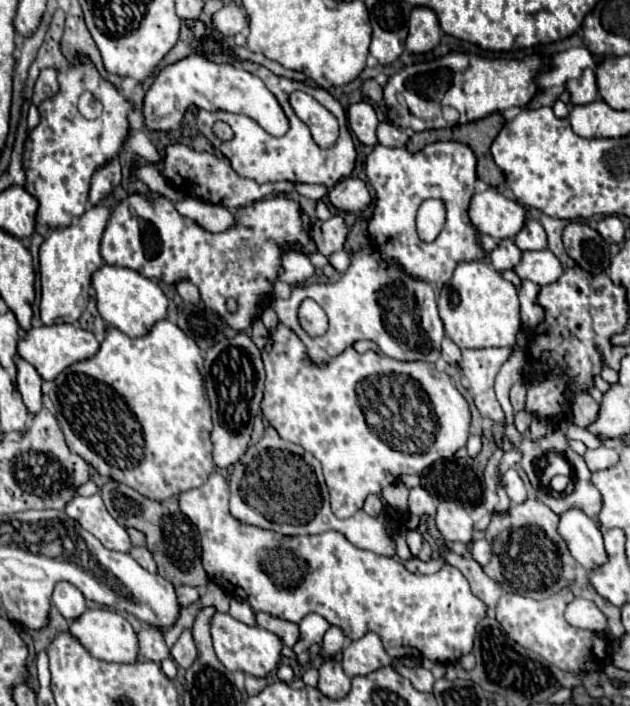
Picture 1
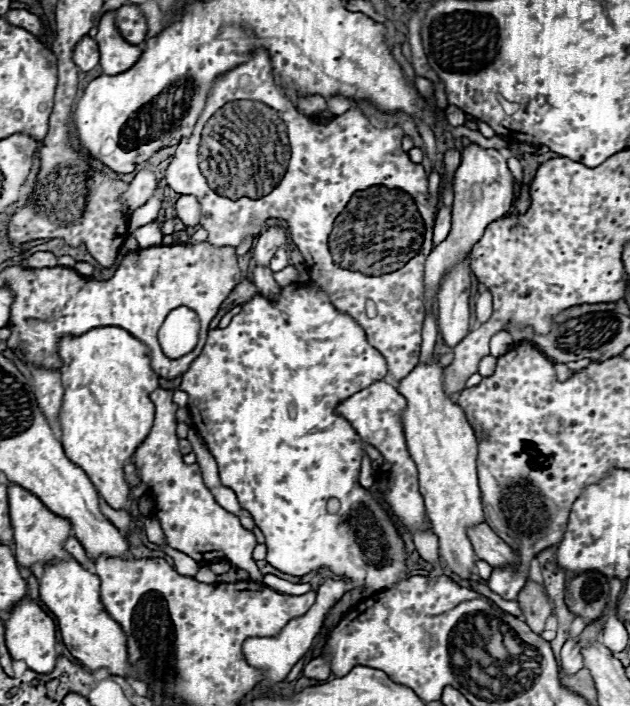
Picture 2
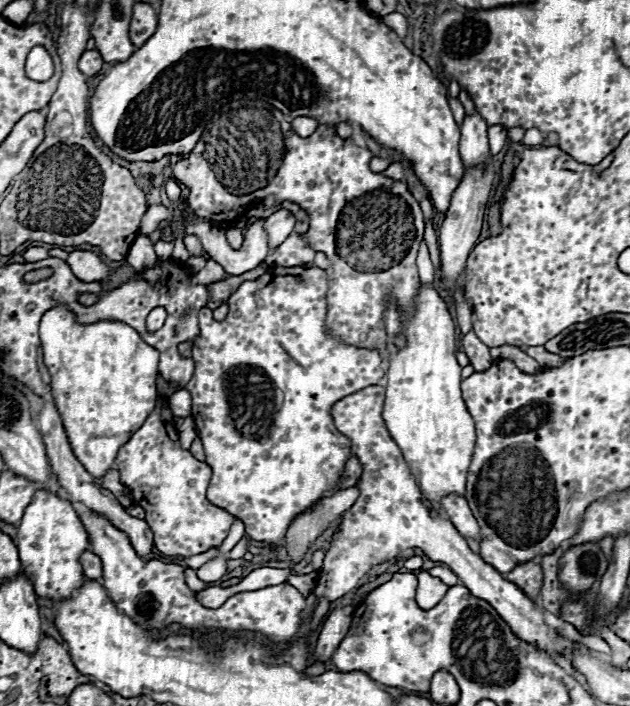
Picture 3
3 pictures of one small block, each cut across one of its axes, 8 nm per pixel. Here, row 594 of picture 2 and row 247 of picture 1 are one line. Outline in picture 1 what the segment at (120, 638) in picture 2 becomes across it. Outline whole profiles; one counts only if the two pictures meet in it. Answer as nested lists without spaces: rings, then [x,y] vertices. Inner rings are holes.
[[[90,206],[80,218],[76,218],[70,226],[54,228],[50,236],[40,246],[40,282],[42,282],[42,300],[40,300],[40,316],[46,326],[62,324],[62,322],[78,322],[80,314],[86,308],[84,288],[90,286],[92,274],[104,264],[100,256],[100,240],[110,218],[110,208]]]

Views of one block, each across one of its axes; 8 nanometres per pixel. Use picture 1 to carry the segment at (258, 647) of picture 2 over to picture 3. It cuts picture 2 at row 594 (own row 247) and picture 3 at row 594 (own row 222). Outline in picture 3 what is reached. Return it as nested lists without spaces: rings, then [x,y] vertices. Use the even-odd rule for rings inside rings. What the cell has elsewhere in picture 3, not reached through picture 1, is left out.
[[[368,386],[356,394],[344,396],[332,406],[332,418],[336,428],[352,440],[352,454],[362,462],[362,476],[358,482],[360,496],[350,510],[344,512],[338,532],[332,536],[332,546],[326,552],[324,566],[318,576],[318,586],[314,590],[316,598],[326,598],[334,602],[344,594],[358,588],[358,580],[376,564],[396,558],[402,550],[420,548],[424,554],[440,564],[446,564],[462,584],[476,596],[486,600],[496,612],[512,626],[518,638],[536,644],[540,650],[554,652],[554,640],[560,638],[550,626],[544,624],[540,608],[512,582],[508,582],[500,572],[488,566],[478,554],[468,548],[468,542],[458,534],[444,514],[432,518],[430,502],[422,498],[416,480],[412,478],[400,448],[392,440],[386,424],[382,420],[384,406],[384,386]]]

